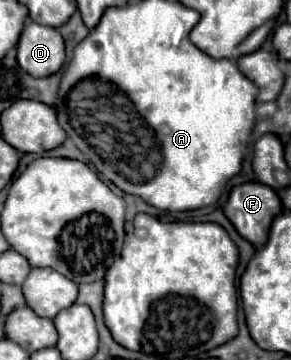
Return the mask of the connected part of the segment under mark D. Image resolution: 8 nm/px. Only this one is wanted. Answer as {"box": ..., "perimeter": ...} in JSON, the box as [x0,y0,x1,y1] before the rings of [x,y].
{"box":[17,22,65,78],"perimeter":[[[27,22],[17,44],[19,66],[35,78],[51,76],[65,62],[65,44],[61,34],[37,22]]]}

